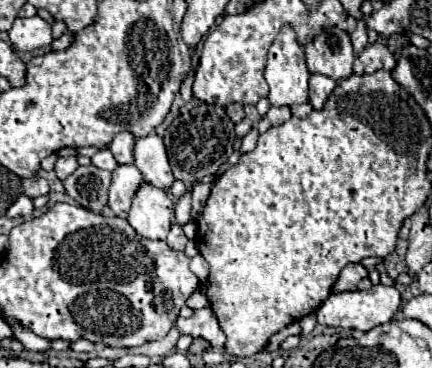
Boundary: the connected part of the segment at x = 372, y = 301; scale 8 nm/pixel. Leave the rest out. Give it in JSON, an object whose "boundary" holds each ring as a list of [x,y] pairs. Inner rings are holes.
{"boundary":[[[379,283],[379,285],[371,287],[371,291],[345,291],[345,293],[329,295],[321,303],[321,307],[317,309],[317,319],[321,325],[369,331],[377,325],[393,321],[399,307],[401,307],[401,293],[393,285],[381,285]]]}

